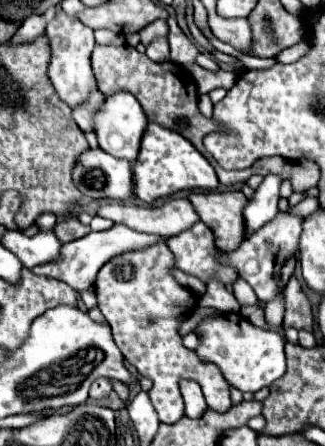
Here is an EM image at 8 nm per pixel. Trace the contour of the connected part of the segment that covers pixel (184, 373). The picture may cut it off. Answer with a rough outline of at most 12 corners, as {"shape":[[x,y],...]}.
{"shape":[[164,245],[96,277],[98,309],[158,419],[184,415],[180,381],[226,411],[228,385],[184,347],[196,295]]}

